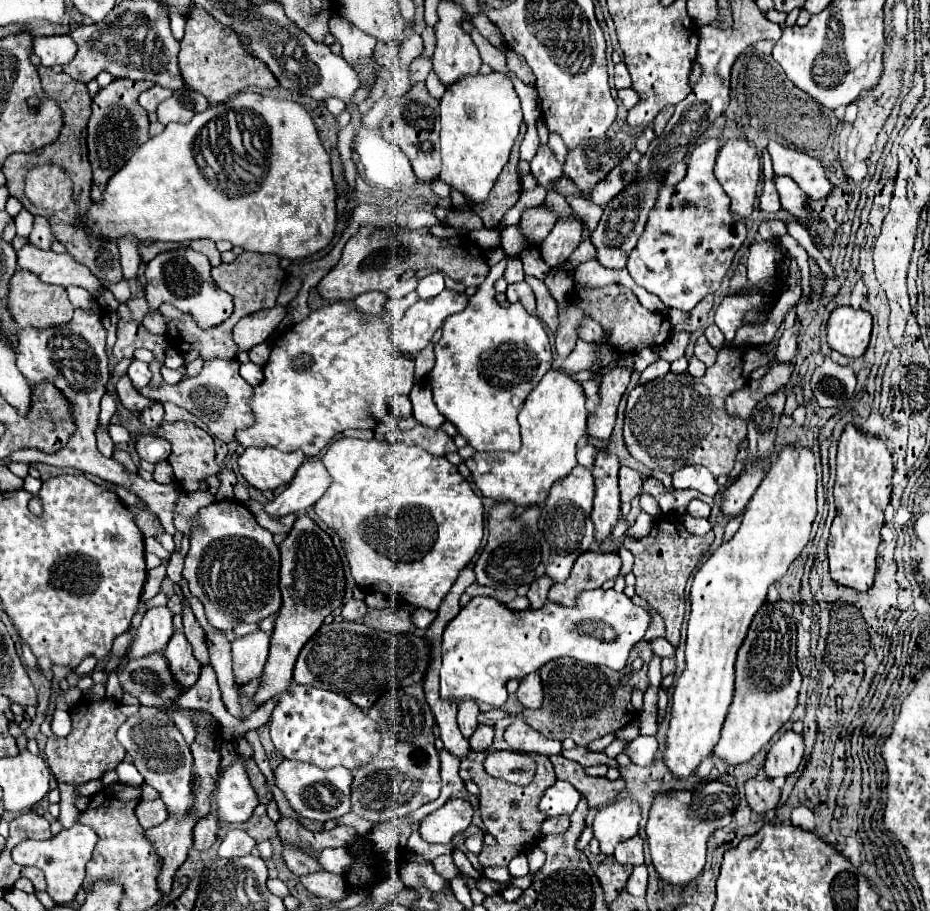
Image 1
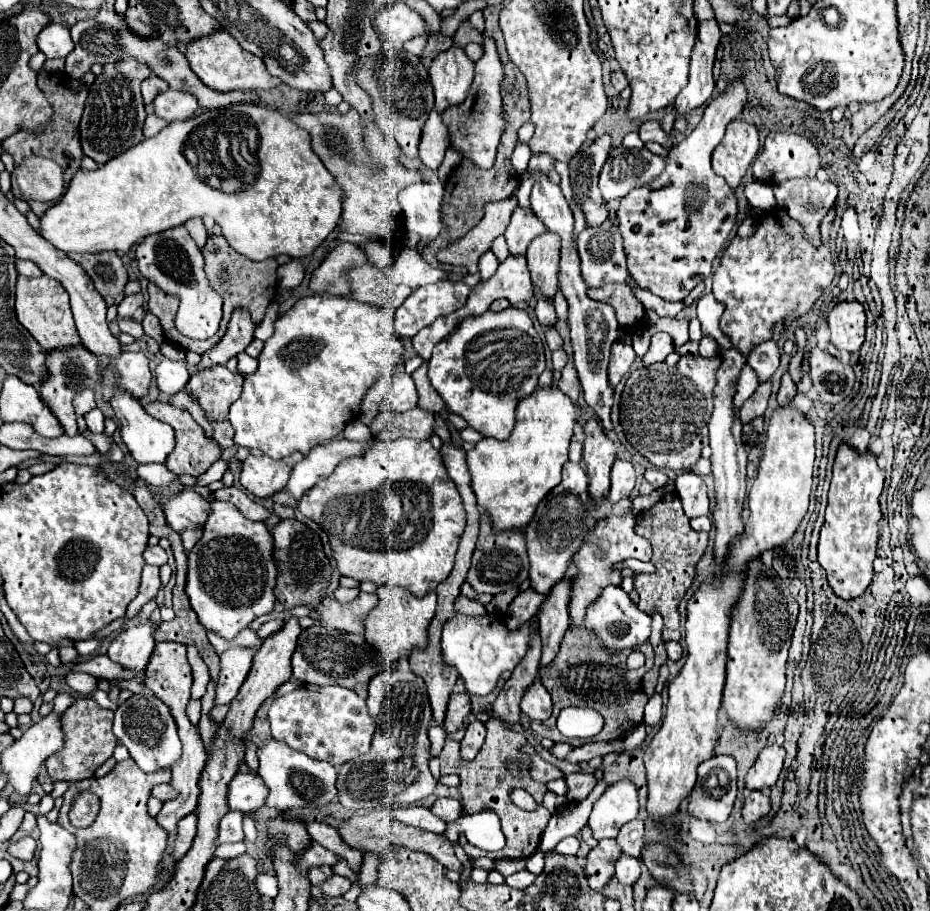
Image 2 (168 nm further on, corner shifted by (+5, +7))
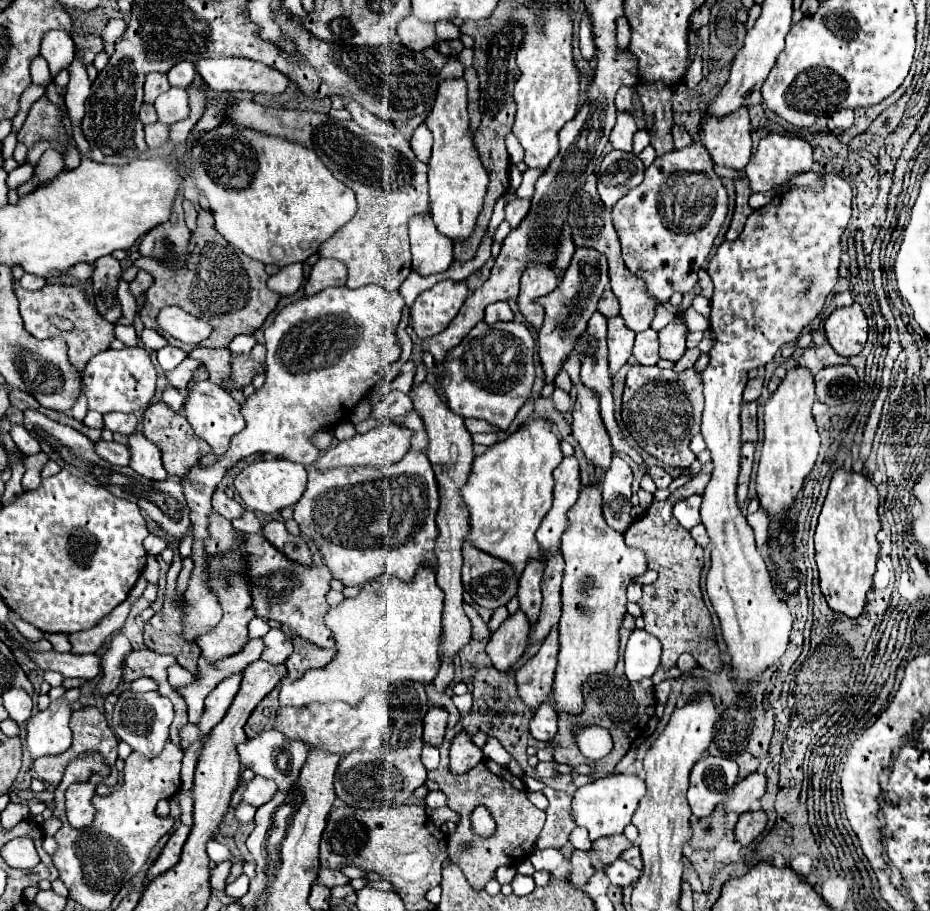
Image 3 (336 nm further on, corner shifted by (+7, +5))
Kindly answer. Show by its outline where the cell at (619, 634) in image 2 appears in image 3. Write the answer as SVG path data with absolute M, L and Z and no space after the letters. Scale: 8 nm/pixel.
M634 629L626 645L624 664L628 681L652 677L660 665L660 641L644 629Z

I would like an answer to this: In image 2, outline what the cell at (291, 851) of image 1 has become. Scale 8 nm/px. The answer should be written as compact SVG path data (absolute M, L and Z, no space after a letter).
M312 867L310 869L310 881L312 881L312 885L322 885L324 881L330 879L330 875L334 875L332 867Z

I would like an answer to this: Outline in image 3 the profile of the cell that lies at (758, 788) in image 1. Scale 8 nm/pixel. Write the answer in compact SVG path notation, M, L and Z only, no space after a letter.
M762 809L758 811L746 811L738 817L738 823L736 823L736 839L742 843L742 845L748 845L752 843L766 827L766 813Z

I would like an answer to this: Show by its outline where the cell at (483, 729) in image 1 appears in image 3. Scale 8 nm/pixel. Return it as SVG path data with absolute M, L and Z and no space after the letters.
M466 731L458 733L450 747L452 773L464 773L464 771L476 767L476 763L480 763L480 759L484 759L482 749L472 741L472 737Z

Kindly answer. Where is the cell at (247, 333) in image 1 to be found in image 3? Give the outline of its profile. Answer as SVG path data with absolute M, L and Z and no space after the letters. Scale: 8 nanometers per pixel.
M186 357L176 369L172 369L172 371L166 373L166 379L168 379L168 383L170 383L172 387L176 387L176 389L180 389L180 391L184 393L184 389L186 389L188 383L192 381L196 369L202 367L202 365L204 365L202 361L196 361L196 359Z

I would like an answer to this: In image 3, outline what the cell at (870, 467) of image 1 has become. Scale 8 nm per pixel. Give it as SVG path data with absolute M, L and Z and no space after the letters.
M844 467L836 469L814 533L820 589L832 611L840 611L848 617L858 617L862 613L866 593L872 587L872 577L876 571L878 531L878 491L872 479L862 473L846 471Z

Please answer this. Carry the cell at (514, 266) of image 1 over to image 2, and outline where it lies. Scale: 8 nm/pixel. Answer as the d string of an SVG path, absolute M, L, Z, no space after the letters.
M516 207L512 217L510 217L510 223L506 227L506 233L504 233L510 253L512 255L524 255L528 243L534 237L538 237L540 233L544 233L544 229L546 227L542 225L542 221L538 221L538 217L532 209Z

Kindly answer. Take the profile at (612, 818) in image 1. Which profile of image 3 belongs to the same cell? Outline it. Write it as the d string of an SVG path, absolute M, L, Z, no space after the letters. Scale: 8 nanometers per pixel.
M608 775L602 779L596 779L590 785L584 785L576 789L574 793L574 807L572 815L576 819L576 825L586 827L590 833L590 839L596 841L600 837L618 835L624 831L626 825L630 825L632 815L638 807L638 801L644 797L644 781L638 775Z

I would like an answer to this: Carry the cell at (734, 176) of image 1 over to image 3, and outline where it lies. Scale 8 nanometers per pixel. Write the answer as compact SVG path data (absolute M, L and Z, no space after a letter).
M742 107L722 119L708 119L702 125L702 141L716 165L742 171L752 155L748 109Z

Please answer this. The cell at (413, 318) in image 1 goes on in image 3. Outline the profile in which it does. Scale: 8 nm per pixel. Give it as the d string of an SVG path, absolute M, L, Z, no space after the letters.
M452 279L440 281L432 289L420 293L410 313L410 325L414 333L420 339L440 333L460 311L468 293L470 291L464 281L456 283Z

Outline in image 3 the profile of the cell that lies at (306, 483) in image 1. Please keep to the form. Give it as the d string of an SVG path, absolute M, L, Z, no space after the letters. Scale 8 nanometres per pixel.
M386 423L382 427L376 427L364 435L354 435L348 441L340 441L336 447L326 449L318 461L314 463L316 471L328 471L336 467L352 467L352 465L380 465L388 467L388 463L396 463L402 459L402 455L410 449L410 437L412 431L406 427L398 427L394 423Z

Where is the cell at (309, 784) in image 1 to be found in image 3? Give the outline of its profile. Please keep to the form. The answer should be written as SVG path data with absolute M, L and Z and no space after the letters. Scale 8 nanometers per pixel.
M270 729L260 733L254 739L248 739L246 743L242 743L242 747L238 747L240 753L240 763L242 767L252 769L256 775L268 777L278 785L278 791L288 791L294 787L294 783L300 777L300 771L308 759L308 747L300 741L290 741L286 739L282 733Z

